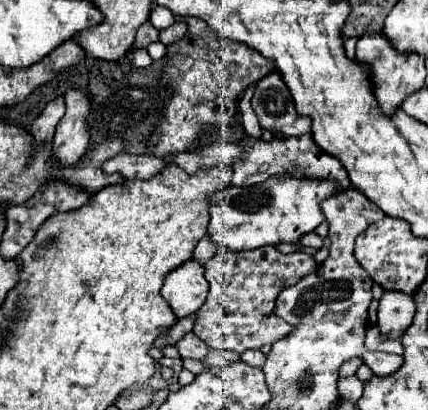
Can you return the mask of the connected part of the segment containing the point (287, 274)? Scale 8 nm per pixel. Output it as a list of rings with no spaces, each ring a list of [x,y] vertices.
[[[273,245],[239,253],[219,249],[205,263],[209,297],[199,309],[193,333],[213,349],[227,349],[235,353],[259,349],[265,343],[275,343],[291,331],[291,327],[273,313],[279,291],[293,285],[295,279],[299,281],[303,275],[311,273],[315,265],[317,263],[313,257],[303,251],[283,255]]]

